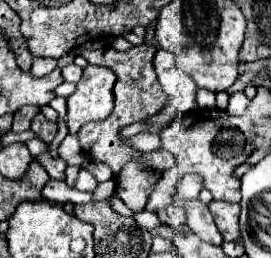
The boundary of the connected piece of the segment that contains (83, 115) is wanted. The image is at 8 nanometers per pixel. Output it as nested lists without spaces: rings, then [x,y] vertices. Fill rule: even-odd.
[[[89,65],[83,71],[77,91],[67,97],[65,117],[69,133],[77,133],[89,121],[103,121],[113,111],[115,73],[107,67]]]

